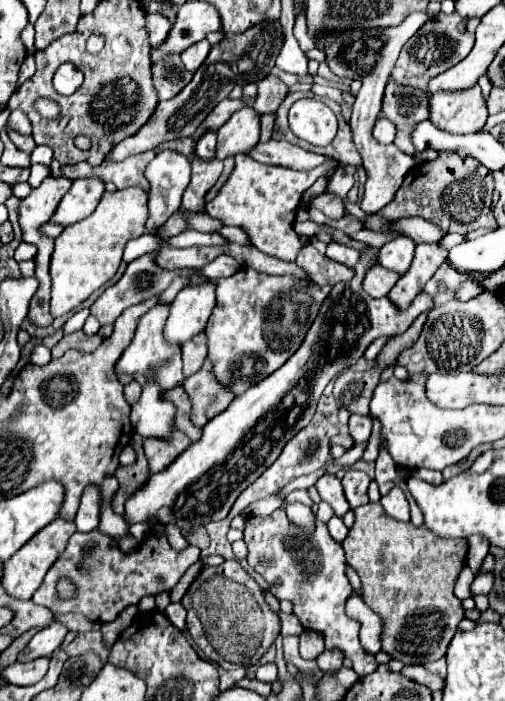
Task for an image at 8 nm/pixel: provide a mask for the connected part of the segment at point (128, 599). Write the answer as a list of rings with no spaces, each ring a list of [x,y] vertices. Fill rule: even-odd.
[[[99,530],[87,532],[87,534],[75,532],[69,538],[65,552],[57,558],[57,562],[45,574],[45,580],[34,593],[32,600],[38,605],[47,606],[53,614],[81,612],[87,620],[109,622],[109,620],[115,620],[117,614],[125,606],[137,604],[143,596],[171,590],[177,584],[177,580],[183,576],[183,572],[199,560],[199,554],[201,554],[201,550],[197,546],[189,546],[189,548],[177,552],[169,546],[169,542],[165,538],[151,536],[151,532],[147,534],[147,538],[141,542],[141,546],[135,552],[123,554],[121,550],[109,550],[109,536],[101,534]],[[59,576],[67,576],[77,586],[81,586],[77,590],[75,598],[57,600],[55,582]]]

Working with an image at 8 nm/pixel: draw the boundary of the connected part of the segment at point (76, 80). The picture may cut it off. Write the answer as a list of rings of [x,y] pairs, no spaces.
[[[61,64],[55,72],[55,78],[53,78],[53,86],[59,94],[63,96],[69,96],[73,94],[79,86],[83,84],[83,74],[73,66],[73,64]]]

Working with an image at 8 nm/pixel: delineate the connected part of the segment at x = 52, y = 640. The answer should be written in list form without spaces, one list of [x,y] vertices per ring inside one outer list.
[[[53,624],[53,626],[47,626],[47,628],[39,630],[39,632],[29,640],[29,644],[25,646],[25,650],[23,650],[23,660],[29,662],[29,660],[41,658],[41,656],[51,656],[51,652],[59,648],[59,644],[63,642],[63,638],[65,638],[67,632],[69,632],[69,630],[67,630],[63,624]]]

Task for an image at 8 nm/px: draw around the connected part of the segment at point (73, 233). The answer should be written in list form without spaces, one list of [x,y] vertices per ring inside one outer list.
[[[123,188],[103,194],[95,212],[77,224],[69,224],[55,238],[51,256],[51,316],[59,318],[77,308],[97,288],[111,280],[121,264],[127,240],[145,234],[149,216],[147,194],[141,188]]]

